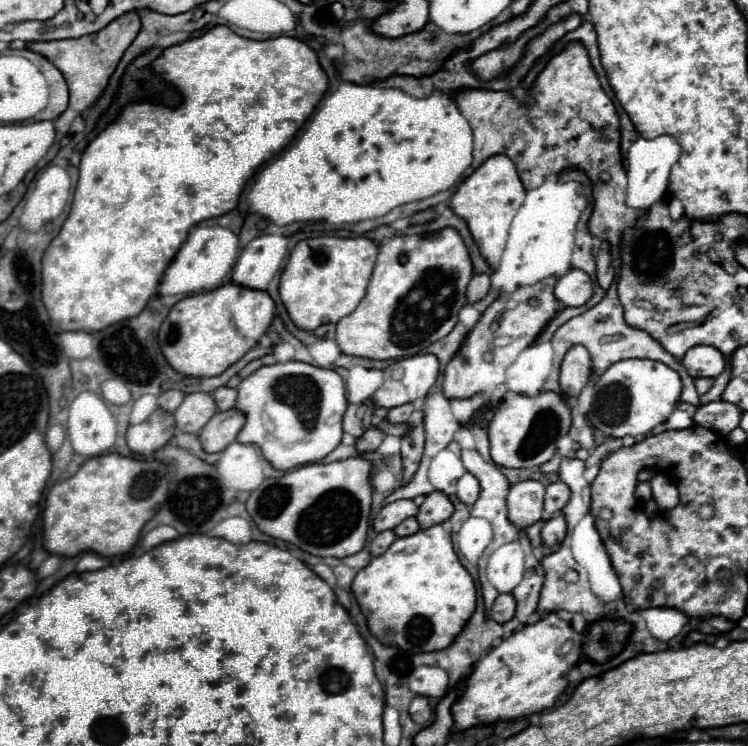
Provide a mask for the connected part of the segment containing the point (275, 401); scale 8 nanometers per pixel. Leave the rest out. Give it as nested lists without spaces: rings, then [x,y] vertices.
[[[305,362],[261,366],[237,386],[235,410],[245,416],[237,442],[257,444],[265,460],[281,472],[313,464],[323,460],[341,442],[341,420],[347,406],[345,384],[335,370]]]

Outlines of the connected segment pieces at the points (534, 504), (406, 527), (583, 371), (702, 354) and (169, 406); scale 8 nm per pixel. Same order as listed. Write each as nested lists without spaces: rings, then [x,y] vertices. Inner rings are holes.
[[[535,480],[513,484],[507,494],[507,518],[519,530],[529,528],[541,520],[545,486]]]
[[[407,518],[407,520],[403,520],[393,532],[395,532],[395,536],[411,536],[411,534],[415,534],[417,530],[419,530],[417,520],[415,520],[415,518]]]
[[[573,346],[561,364],[561,394],[563,396],[579,396],[583,386],[591,376],[591,356],[583,346]]]
[[[693,346],[681,362],[691,378],[717,378],[725,368],[723,354],[713,346]]]
[[[171,390],[171,392],[163,392],[163,396],[159,396],[157,402],[159,402],[159,408],[161,408],[161,410],[165,410],[165,412],[175,412],[175,408],[183,402],[183,398],[185,398],[183,392]]]

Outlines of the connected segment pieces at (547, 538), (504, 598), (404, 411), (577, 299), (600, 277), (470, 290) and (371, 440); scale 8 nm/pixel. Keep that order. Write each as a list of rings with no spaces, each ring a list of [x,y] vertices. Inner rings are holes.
[[[559,514],[559,516],[545,522],[545,526],[541,530],[541,540],[543,540],[545,546],[553,548],[553,546],[563,542],[565,532],[567,532],[567,524],[565,524],[565,518]]]
[[[499,594],[489,612],[489,618],[499,624],[505,624],[513,618],[513,614],[515,614],[515,598],[511,594]]]
[[[403,404],[403,406],[397,406],[397,408],[391,408],[389,414],[387,414],[387,420],[391,424],[407,424],[411,414],[415,410],[415,404]]]
[[[569,270],[555,284],[555,298],[565,306],[583,306],[593,294],[593,282],[585,272]]]
[[[603,242],[601,250],[597,254],[597,284],[607,290],[613,282],[613,268],[611,268],[611,256],[609,256],[609,244]]]
[[[487,274],[473,276],[471,282],[469,282],[469,286],[467,286],[467,302],[469,304],[479,302],[487,292],[489,292],[489,276]]]
[[[369,428],[359,440],[357,440],[357,450],[359,450],[359,454],[365,454],[365,452],[373,452],[373,450],[377,450],[377,446],[383,442],[383,438],[385,438],[385,434],[381,432],[381,430],[377,430],[377,428]]]

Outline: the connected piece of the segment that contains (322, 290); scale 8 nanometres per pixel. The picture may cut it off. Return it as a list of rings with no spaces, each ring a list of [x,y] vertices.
[[[319,236],[301,240],[291,250],[279,282],[281,302],[285,304],[287,314],[295,322],[295,326],[313,332],[321,324],[329,322],[335,324],[343,316],[351,314],[365,296],[375,256],[377,244],[365,236],[357,238]]]

